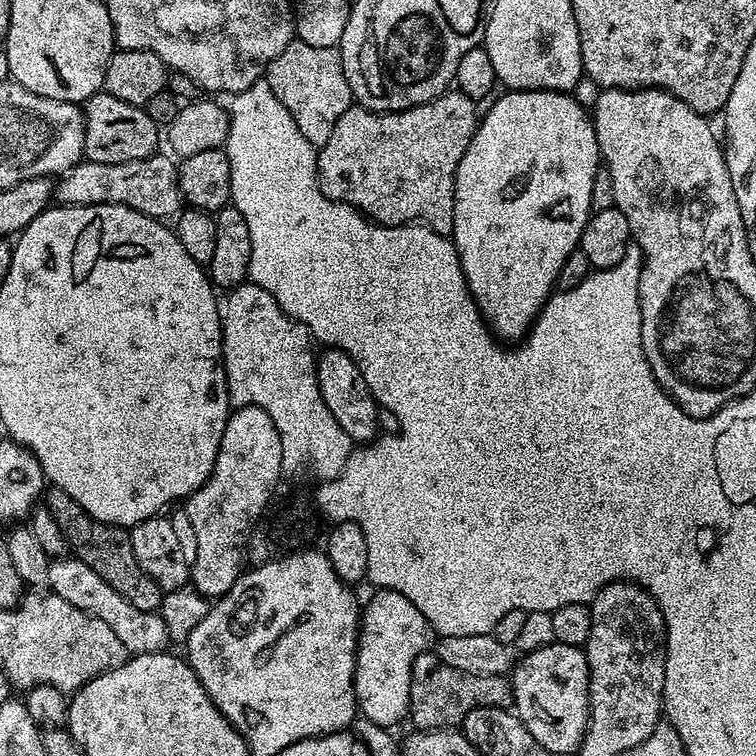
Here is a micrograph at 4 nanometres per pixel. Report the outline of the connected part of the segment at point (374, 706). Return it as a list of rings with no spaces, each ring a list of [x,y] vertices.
[[[389,588],[373,591],[360,613],[360,631],[356,637],[354,690],[356,707],[365,720],[392,730],[410,712],[412,667],[418,657],[433,647],[434,633],[430,622],[402,593]]]

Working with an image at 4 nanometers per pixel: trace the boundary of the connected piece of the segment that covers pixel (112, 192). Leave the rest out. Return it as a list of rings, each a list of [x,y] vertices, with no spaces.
[[[163,154],[113,164],[83,159],[55,181],[54,196],[61,205],[121,204],[157,218],[175,217],[182,208],[177,165],[172,165]]]

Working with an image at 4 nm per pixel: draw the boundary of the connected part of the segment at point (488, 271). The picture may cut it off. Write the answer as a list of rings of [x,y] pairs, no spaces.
[[[508,90],[502,98],[496,101],[494,106],[491,106],[490,112],[478,120],[476,132],[470,138],[470,146],[466,146],[466,154],[462,158],[462,162],[458,162],[458,170],[456,171],[456,177],[454,178],[454,226],[452,227],[452,235],[450,239],[456,246],[456,253],[460,259],[460,265],[462,266],[462,274],[468,283],[468,292],[476,299],[476,304],[480,308],[481,313],[483,313],[484,323],[492,329],[493,333],[495,333],[501,341],[519,342],[523,340],[524,337],[528,335],[528,330],[531,328],[532,323],[536,321],[536,317],[540,315],[540,309],[543,308],[548,297],[552,295],[554,289],[557,287],[559,272],[562,270],[562,266],[566,260],[570,258],[571,252],[578,248],[580,239],[582,238],[582,230],[586,226],[588,217],[591,216],[594,211],[592,207],[594,178],[596,177],[597,172],[601,171],[601,168],[602,161],[600,158],[600,147],[596,141],[596,127],[592,124],[592,117],[582,105],[578,104],[575,97],[567,92],[514,92]]]

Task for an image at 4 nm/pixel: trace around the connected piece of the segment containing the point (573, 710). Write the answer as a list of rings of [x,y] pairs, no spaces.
[[[553,642],[523,653],[515,661],[510,683],[514,713],[526,730],[551,754],[575,753],[588,729],[588,659],[583,647]]]

